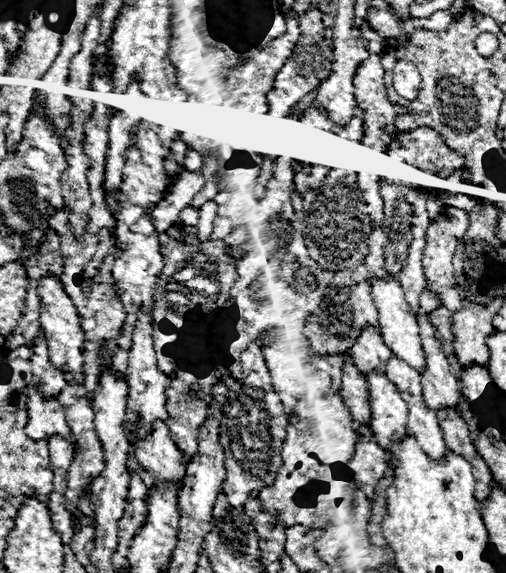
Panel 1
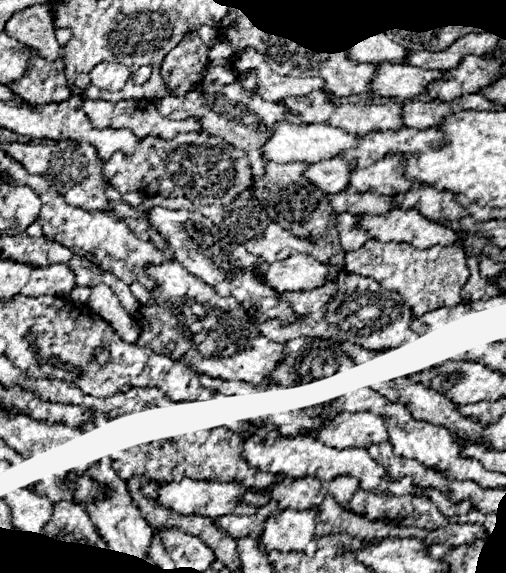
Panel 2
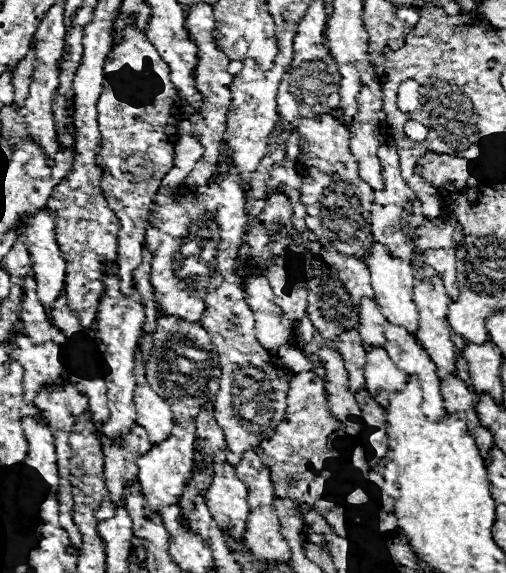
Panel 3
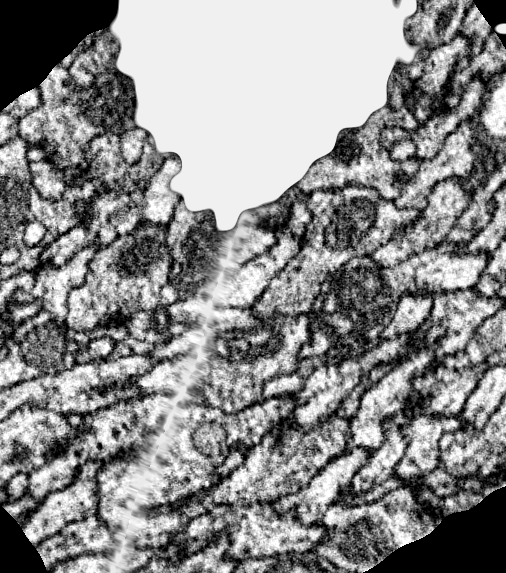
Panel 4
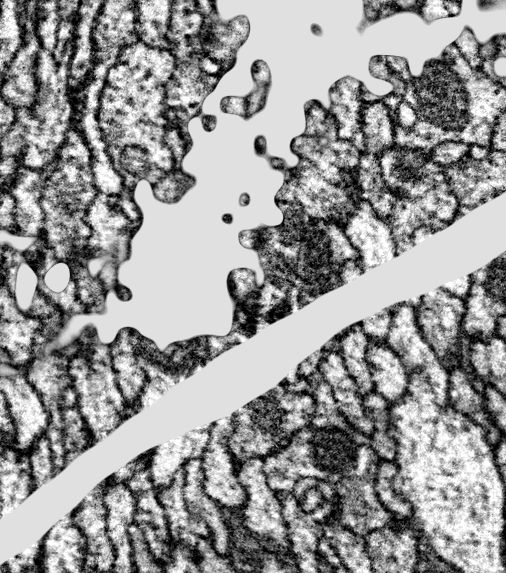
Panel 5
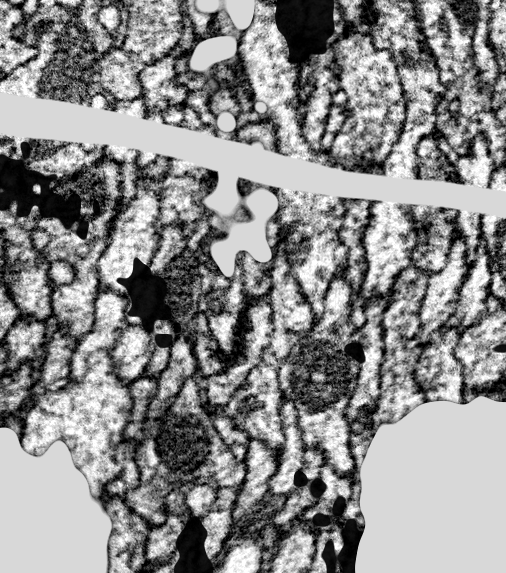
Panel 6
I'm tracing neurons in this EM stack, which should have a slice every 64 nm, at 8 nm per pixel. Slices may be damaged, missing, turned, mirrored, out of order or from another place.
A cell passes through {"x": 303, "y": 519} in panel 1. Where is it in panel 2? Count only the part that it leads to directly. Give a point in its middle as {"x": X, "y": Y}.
{"x": 430, "y": 278}

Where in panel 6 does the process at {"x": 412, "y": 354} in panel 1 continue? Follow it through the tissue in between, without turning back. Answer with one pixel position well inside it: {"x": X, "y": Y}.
{"x": 134, "y": 238}

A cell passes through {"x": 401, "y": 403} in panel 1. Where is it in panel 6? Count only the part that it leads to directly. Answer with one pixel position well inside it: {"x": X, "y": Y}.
{"x": 131, "y": 351}

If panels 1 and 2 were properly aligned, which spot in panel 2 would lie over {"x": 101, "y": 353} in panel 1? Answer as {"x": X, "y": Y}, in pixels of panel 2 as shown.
{"x": 262, "y": 463}

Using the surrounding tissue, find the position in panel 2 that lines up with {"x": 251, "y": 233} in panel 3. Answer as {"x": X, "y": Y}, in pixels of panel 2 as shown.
{"x": 197, "y": 264}

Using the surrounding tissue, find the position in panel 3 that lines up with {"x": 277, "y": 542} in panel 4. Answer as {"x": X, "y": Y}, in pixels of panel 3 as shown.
{"x": 14, "y": 173}

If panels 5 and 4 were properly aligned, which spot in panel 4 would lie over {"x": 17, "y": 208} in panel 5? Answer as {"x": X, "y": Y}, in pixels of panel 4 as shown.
{"x": 311, "y": 513}

